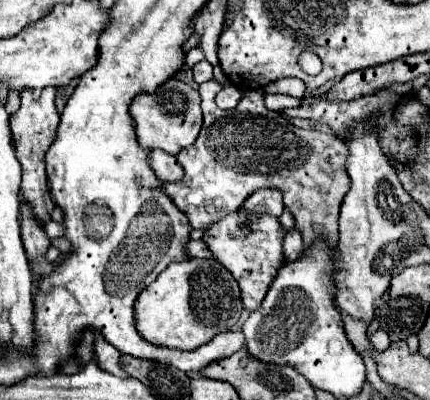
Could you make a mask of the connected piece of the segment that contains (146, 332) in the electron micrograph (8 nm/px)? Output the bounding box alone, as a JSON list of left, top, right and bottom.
[134,259,242,351]

